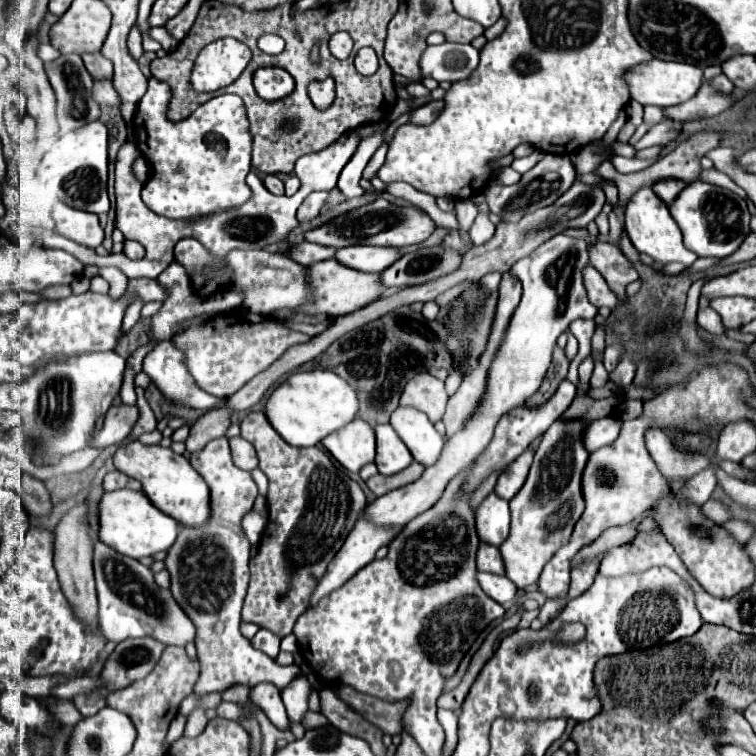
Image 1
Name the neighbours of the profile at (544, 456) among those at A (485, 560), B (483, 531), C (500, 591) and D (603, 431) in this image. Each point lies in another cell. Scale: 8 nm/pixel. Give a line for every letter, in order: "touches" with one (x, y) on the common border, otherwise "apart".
A: touches (502, 560)
B: touches (509, 525)
C: touches (512, 582)
D: touches (582, 440)

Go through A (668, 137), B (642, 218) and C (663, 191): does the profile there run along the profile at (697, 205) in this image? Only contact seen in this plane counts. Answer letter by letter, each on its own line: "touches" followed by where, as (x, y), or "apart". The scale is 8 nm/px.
A: apart
B: touches (681, 233)
C: touches (678, 194)

